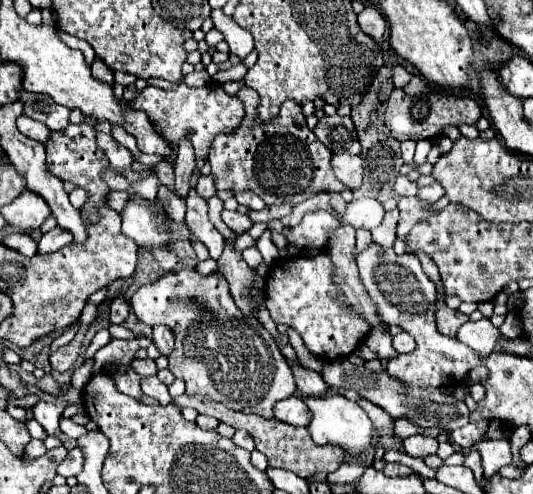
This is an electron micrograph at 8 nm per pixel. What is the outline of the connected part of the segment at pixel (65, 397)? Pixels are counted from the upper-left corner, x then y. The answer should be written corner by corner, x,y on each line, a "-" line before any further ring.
70,386
68,392
58,394
54,402
38,402
32,412
38,424
48,432
48,436
58,436
60,434
60,416
62,412
70,406
70,402
82,400
82,390
76,390

